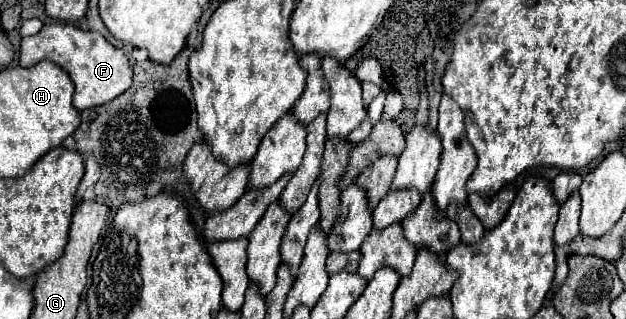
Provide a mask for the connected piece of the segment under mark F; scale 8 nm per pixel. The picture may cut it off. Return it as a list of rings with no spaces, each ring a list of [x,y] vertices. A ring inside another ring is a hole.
[[[45,24],[39,34],[21,40],[21,66],[31,68],[43,60],[55,62],[71,76],[75,84],[73,106],[79,112],[115,100],[133,82],[133,70],[123,50],[111,46],[99,32],[85,32],[81,28],[75,28],[73,24]]]

